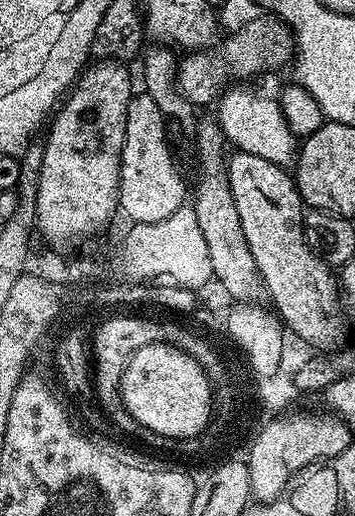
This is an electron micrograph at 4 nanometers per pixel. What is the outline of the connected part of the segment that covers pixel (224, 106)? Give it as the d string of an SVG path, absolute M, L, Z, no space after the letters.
M231 86L223 90L217 100L219 103L216 118L220 129L226 134L227 144L244 153L264 157L264 161L272 161L276 165L289 168L300 150L300 139L290 130L290 122L282 111L281 102L277 98L265 99L246 87L249 86Z

